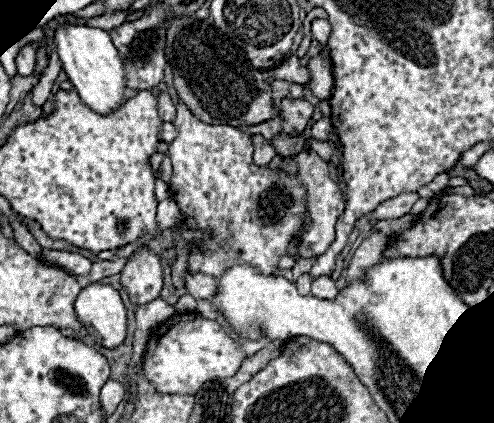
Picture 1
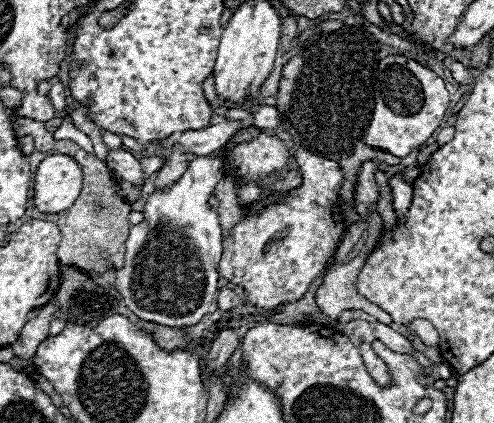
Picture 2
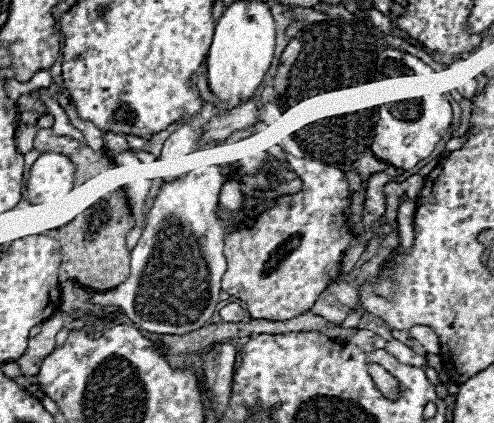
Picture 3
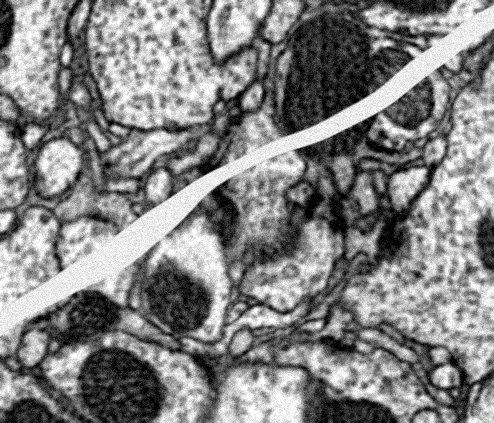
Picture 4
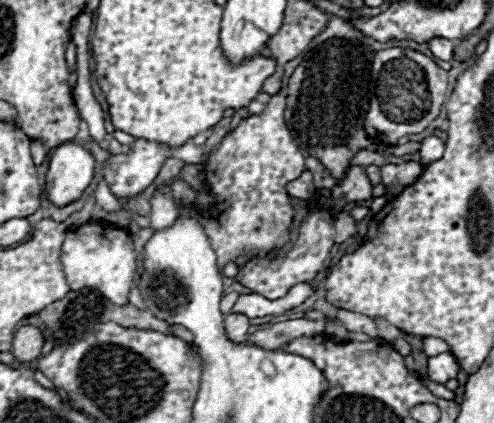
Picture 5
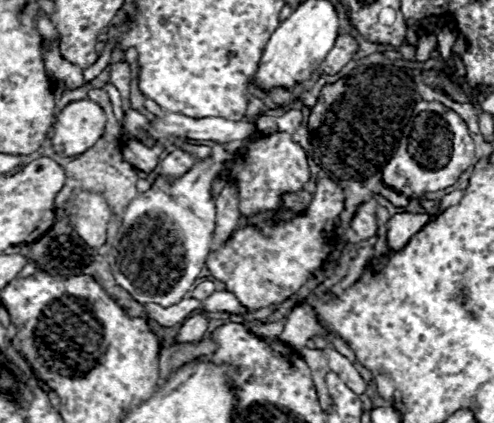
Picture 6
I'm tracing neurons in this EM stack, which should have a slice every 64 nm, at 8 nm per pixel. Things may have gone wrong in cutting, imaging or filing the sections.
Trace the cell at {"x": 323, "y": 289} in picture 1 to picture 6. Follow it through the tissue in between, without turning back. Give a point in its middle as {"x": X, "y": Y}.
{"x": 194, "y": 329}

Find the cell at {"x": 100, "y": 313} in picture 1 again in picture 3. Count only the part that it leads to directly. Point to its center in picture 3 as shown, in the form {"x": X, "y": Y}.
{"x": 51, "y": 182}

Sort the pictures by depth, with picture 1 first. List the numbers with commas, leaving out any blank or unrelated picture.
1, 5, 4, 6, 2, 3

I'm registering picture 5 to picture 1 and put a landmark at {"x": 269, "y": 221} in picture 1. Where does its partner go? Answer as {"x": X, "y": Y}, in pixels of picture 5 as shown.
{"x": 254, "y": 234}

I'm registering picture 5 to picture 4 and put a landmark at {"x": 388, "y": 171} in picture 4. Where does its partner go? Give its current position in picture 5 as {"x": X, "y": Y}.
{"x": 385, "y": 166}

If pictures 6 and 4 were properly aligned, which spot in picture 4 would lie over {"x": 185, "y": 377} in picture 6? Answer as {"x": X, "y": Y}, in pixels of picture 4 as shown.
{"x": 242, "y": 397}

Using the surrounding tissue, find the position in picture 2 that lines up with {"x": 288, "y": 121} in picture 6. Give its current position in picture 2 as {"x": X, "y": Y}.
{"x": 260, "y": 113}

